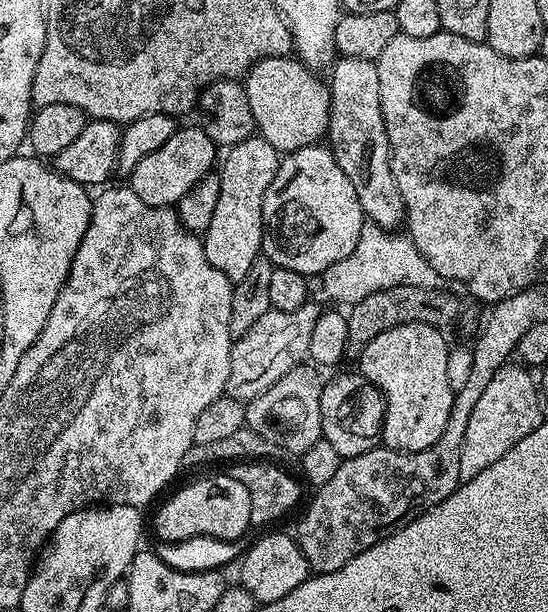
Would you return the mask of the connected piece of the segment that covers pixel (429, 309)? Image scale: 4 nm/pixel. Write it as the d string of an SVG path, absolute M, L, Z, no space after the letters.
M396 285L383 291L375 291L375 295L367 295L367 299L359 299L359 303L348 310L349 340L348 352L360 354L375 335L387 331L391 327L419 323L420 325L435 325L446 327L461 313L462 298L456 297L448 287L432 289L431 287L411 287L410 285Z

